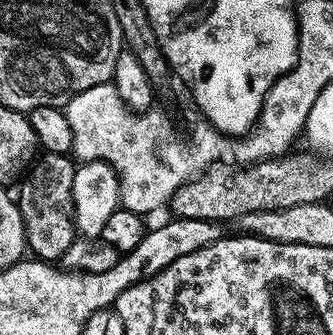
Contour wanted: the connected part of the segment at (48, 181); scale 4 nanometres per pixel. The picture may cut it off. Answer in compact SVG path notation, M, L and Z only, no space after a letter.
M44 152L19 181L18 203L24 223L24 242L27 251L35 259L49 262L63 261L66 250L70 250L72 241L77 239L72 205L76 170L77 165L71 155Z

